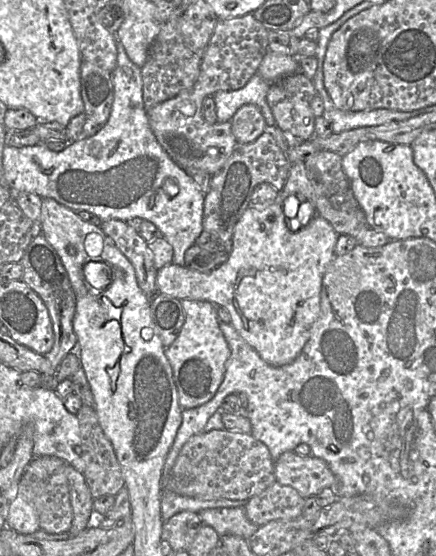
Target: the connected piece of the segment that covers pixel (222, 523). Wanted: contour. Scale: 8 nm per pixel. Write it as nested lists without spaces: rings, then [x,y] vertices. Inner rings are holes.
[[[244,506],[207,509],[198,512],[198,515],[203,524],[215,529],[220,537],[237,535],[247,540],[259,529],[247,518]]]

